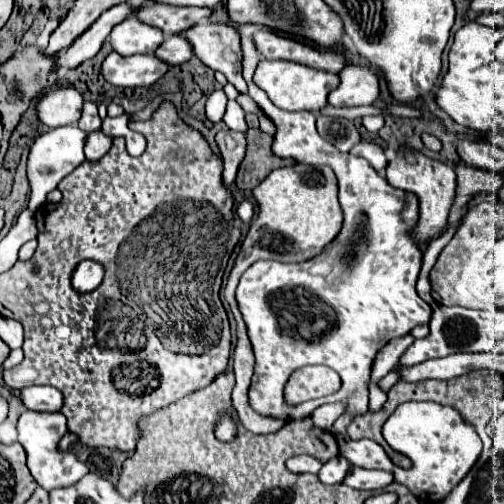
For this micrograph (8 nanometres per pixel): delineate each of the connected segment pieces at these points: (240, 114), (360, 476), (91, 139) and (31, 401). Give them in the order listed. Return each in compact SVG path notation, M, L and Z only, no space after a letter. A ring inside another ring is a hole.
M230 100L228 102L228 110L224 114L224 122L230 130L238 130L238 132L246 132L248 126L246 126L246 120L244 120L246 112L242 110L242 106L236 102L236 100Z
M352 466L352 470L346 476L344 484L352 486L352 488L362 488L362 490L382 490L392 480L394 480L394 476L390 472L384 472L384 470L366 470L366 468Z
M100 130L88 134L86 148L84 148L86 160L88 160L88 162L98 162L98 160L110 150L110 146L112 146L112 138L104 136Z
M30 386L22 390L22 400L28 410L36 412L60 412L64 396L54 386Z

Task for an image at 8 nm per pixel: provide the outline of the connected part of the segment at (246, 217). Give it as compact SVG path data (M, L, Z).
M245 200L242 203L238 204L236 209L237 216L245 223L250 223L254 214L253 203Z

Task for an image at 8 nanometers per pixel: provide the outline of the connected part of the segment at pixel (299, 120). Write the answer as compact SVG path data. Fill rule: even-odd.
M246 24L246 26L240 28L240 34L242 34L242 52L244 52L244 62L242 62L242 66L244 66L244 80L246 80L246 84L248 84L248 94L250 94L250 98L262 108L262 112L264 112L264 114L274 122L274 126L276 126L276 134L274 134L274 142L272 142L272 152L274 152L276 156L280 156L280 158L294 158L294 160L300 162L300 164L328 164L328 166L332 166L332 170L336 172L336 178L338 178L338 186L340 186L340 196L338 196L338 198L340 198L340 204L342 204L342 210L344 210L344 226L342 226L342 232L338 234L338 238L334 240L334 244L330 244L330 246L326 248L326 252L322 252L318 258L308 260L306 264L282 264L282 262L276 262L276 260L258 260L258 262L254 262L252 268L246 270L244 276L240 278L240 284L238 284L238 288L236 288L236 300L238 300L238 304L240 304L240 312L242 312L244 322L246 322L246 326L248 326L248 336L250 336L250 342L252 342L254 354L256 354L256 368L254 368L252 384L250 384L250 388L248 388L248 402L250 402L250 408L256 410L258 414L262 414L262 416L272 416L272 418L282 418L282 420L288 420L288 418L290 418L290 420L308 418L318 406L328 404L328 402L342 402L342 404L346 404L344 414L350 414L350 416L366 414L366 412L368 412L368 380L370 380L370 368L372 368L374 356L376 356L378 350L380 350L382 346L386 346L390 340L400 338L400 336L406 336L412 328L416 328L416 326L420 326L420 324L428 324L430 312L432 312L432 308L416 294L416 288L414 288L414 286L416 286L416 280L418 280L418 274L420 274L420 268L422 268L422 252L420 252L420 248L418 248L418 244L416 244L416 240L414 240L414 236L412 236L414 226L416 226L416 222L418 222L418 198L416 198L412 192L404 192L404 190L398 190L398 188L390 186L390 184L386 182L386 178L382 178L382 176L380 176L366 160L362 160L360 156L340 154L330 142L322 140L320 134L316 132L316 116L314 116L312 112L286 112L286 110L276 108L276 106L268 100L268 96L252 82L252 74L254 74L258 62L260 62L258 50L254 48L254 40L252 40L252 36L254 36L256 30L260 30L260 26L256 26L256 24ZM316 322L318 322L318 328L320 328L318 334L314 332ZM308 364L324 364L324 366L330 366L332 370L336 370L336 372L340 374L340 378L342 378L342 388L340 388L334 396L313 399L301 404L294 404L294 406L292 406L292 404L286 404L286 400L284 400L284 386L286 386L288 378L292 376L294 370L298 370L298 368L302 368L302 366L308 366Z

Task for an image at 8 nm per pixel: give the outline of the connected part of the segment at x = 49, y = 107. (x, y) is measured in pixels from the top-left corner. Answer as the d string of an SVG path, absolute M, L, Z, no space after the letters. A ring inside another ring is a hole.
M58 88L50 90L38 102L38 118L48 128L76 124L78 116L82 116L84 98L74 88Z

